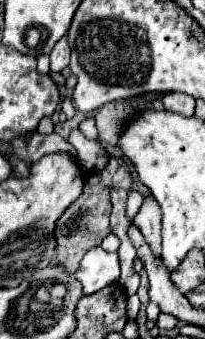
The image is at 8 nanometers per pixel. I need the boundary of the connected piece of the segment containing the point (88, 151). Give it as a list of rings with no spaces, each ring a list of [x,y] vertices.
[[[74,129],[70,133],[68,141],[76,147],[80,161],[88,171],[100,171],[100,169],[104,169],[104,165],[108,165],[108,151],[104,149],[104,145],[100,141],[84,137],[84,133],[80,129]]]

